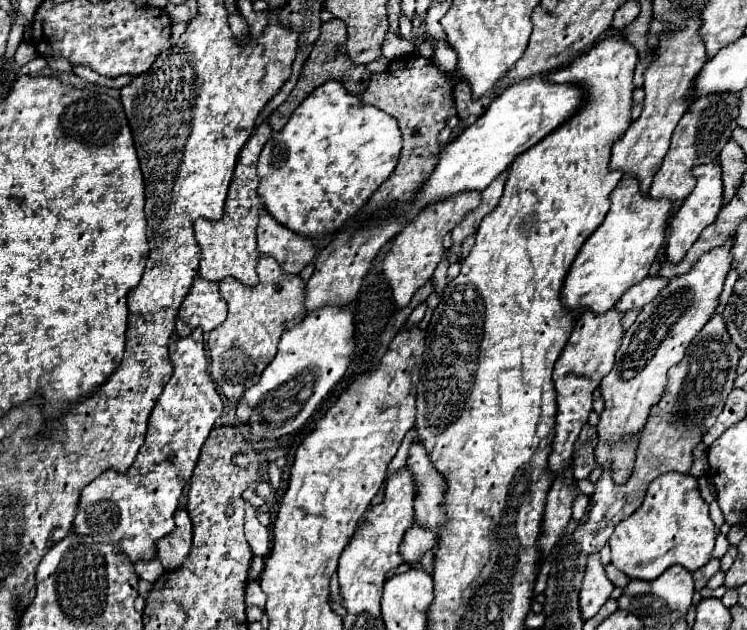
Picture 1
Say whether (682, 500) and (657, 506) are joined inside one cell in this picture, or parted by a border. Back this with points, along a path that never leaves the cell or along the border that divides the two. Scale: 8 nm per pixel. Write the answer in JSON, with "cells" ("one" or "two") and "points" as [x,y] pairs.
{"cells":"one","points":[[673,502]]}

